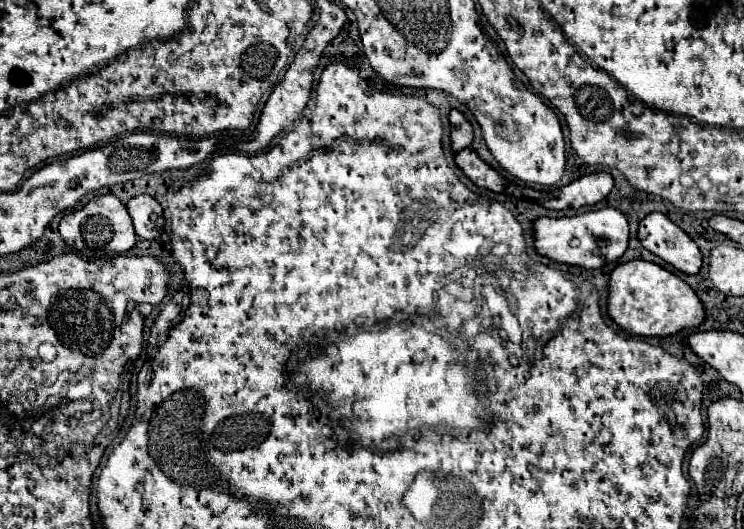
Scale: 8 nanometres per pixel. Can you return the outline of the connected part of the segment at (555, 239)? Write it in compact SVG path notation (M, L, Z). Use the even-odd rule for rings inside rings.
M605 207L599 211L589 211L575 217L539 217L535 221L535 249L559 263L577 265L583 269L603 267L607 261L617 261L629 243L629 223L619 209Z

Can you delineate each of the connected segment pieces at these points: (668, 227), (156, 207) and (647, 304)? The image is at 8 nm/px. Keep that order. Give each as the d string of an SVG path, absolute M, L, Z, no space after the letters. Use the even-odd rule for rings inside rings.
M663 213L647 215L639 225L639 241L645 249L683 273L699 273L703 257L697 243Z
M139 195L129 199L127 211L133 219L133 227L139 239L157 239L161 235L165 225L163 209L151 195Z
M651 261L619 263L609 281L609 315L629 335L669 337L681 329L695 329L705 321L697 293L677 275Z

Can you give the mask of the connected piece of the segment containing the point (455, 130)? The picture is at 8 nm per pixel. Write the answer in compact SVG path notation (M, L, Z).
M451 109L451 147L453 151L461 151L473 143L473 125L459 109Z

